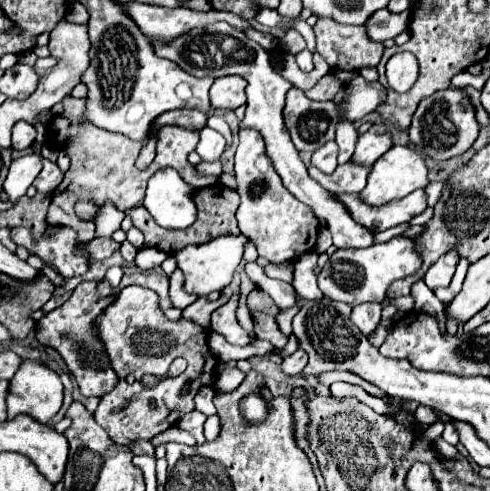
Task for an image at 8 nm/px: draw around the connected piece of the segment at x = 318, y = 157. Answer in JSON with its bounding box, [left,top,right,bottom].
[311,141,337,173]

